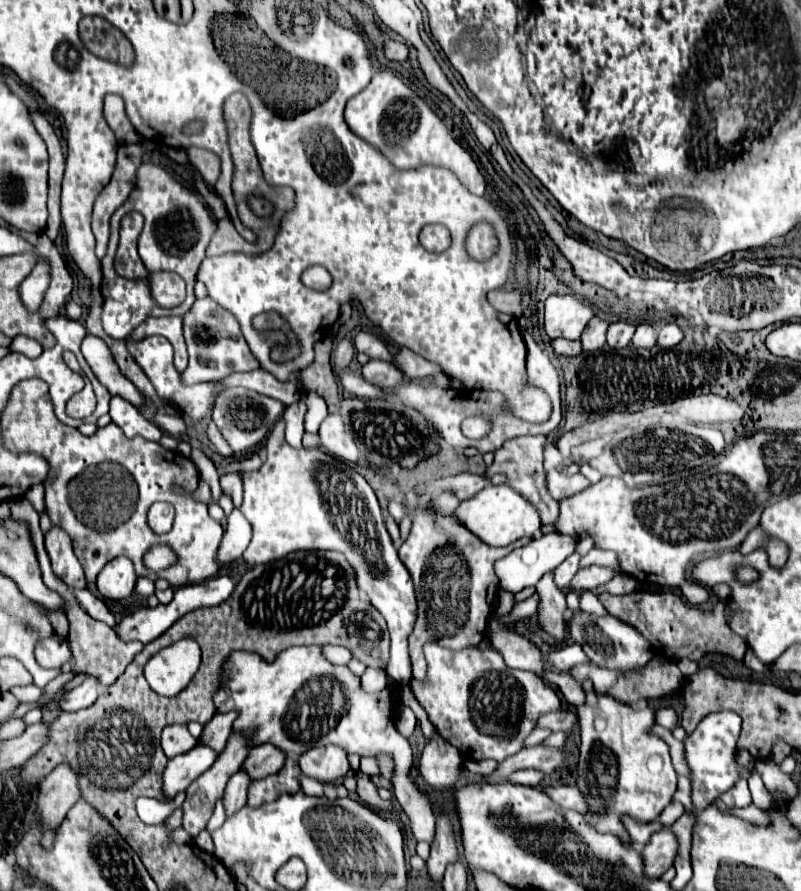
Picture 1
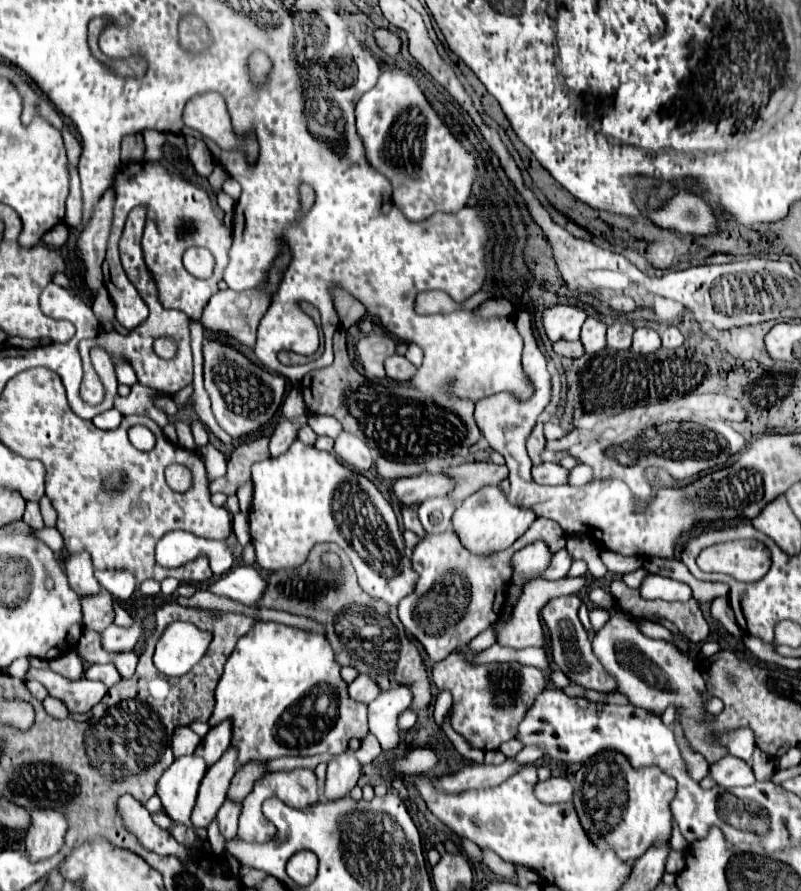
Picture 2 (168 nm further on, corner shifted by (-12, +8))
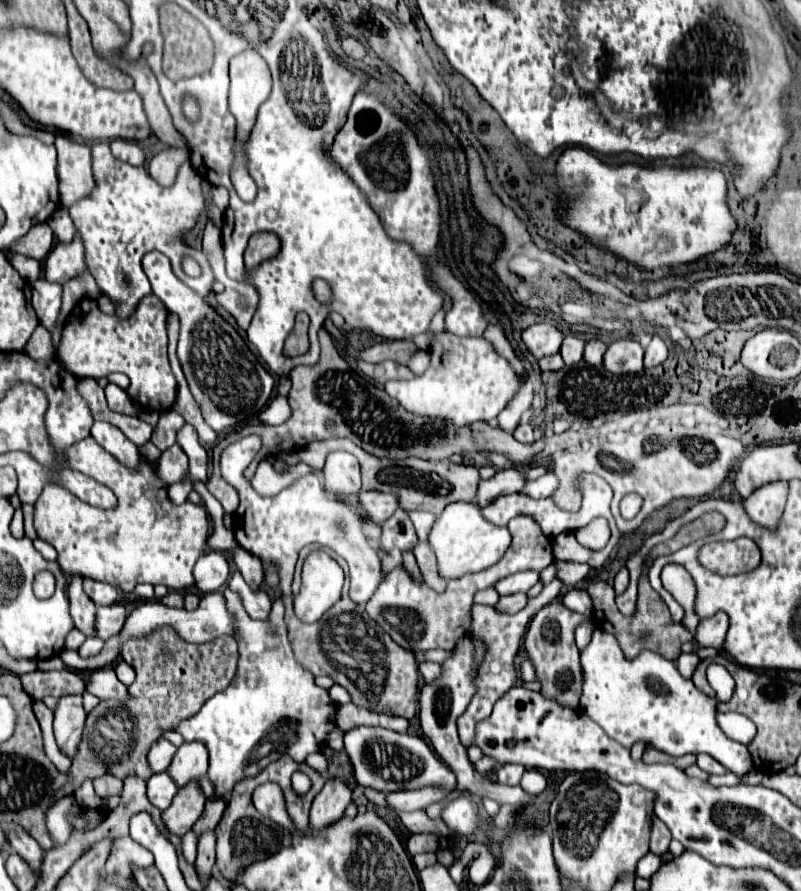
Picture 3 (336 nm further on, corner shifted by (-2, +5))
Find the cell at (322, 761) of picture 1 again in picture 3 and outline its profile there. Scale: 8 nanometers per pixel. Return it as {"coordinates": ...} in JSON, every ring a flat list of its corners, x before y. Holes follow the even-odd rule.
{"coordinates":[[330,779,322,791,314,797,310,809,310,827,320,831,332,825,336,819,344,817,348,803,352,801,352,791,340,779]]}

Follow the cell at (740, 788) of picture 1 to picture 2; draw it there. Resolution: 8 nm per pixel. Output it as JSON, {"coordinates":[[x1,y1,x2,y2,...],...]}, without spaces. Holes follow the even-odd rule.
{"coordinates":[[724,756,716,764,710,766,710,776,716,780,722,788,734,788,734,786,750,786,756,782,752,766,744,760,738,760,734,756]]}

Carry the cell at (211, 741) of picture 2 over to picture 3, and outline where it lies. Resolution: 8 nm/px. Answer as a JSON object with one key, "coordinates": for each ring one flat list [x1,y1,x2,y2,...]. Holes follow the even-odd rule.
{"coordinates":[[184,743,178,747,168,773,172,775,174,783,178,787,184,787,186,783,200,779,208,771,208,751,202,743]]}

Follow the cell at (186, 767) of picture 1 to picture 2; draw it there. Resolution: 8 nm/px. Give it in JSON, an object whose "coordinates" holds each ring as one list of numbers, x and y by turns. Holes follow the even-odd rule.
{"coordinates":[[198,754,176,758,174,764,162,774,156,788,156,794,160,796,166,814,174,822,184,824,186,828,192,828,198,840,202,842,206,842,206,830,194,828,194,824,190,822,190,812,194,810,198,786,206,770,208,770,208,764]]}

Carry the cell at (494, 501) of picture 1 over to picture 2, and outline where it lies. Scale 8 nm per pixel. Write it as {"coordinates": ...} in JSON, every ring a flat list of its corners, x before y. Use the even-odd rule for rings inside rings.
{"coordinates":[[486,486,486,488,480,488,476,494,468,496,462,504,458,504,458,508,452,516,452,524,454,524,454,530,460,536,462,544,470,552,488,556,492,552,506,550,508,546,512,546,530,528,530,524,536,518,538,516,532,508,522,508,522,506,510,504,508,494,500,486]]}

